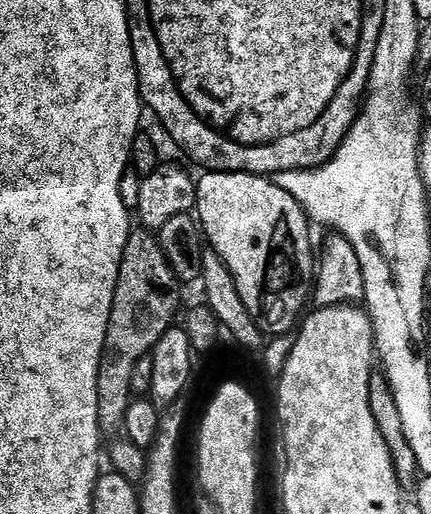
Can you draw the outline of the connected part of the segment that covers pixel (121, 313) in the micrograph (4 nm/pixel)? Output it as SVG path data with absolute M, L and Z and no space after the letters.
M151 230L129 231L122 266L118 270L118 286L114 290L114 306L110 310L110 326L106 330L104 353L98 370L98 418L101 433L116 434L124 427L124 415L134 399L132 379L140 359L156 347L158 338L173 327L176 307L180 304L182 284L176 279L170 262L160 245L159 235Z

